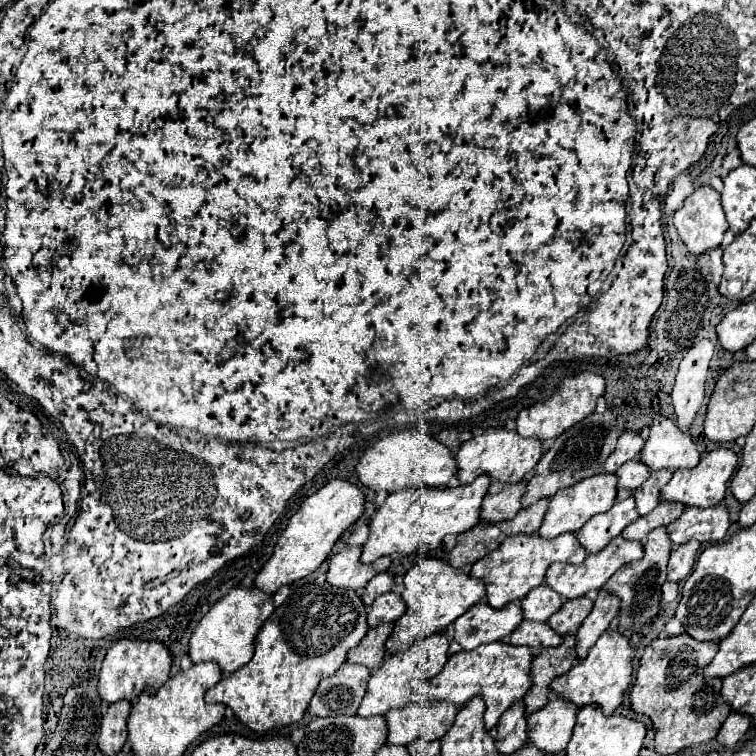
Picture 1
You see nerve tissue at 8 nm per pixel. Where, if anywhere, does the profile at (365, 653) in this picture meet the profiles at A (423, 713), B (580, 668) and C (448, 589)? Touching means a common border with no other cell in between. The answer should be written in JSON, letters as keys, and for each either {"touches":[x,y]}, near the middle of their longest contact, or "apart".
{"A":"apart","B":"apart","C":{"touches":[387,638]}}

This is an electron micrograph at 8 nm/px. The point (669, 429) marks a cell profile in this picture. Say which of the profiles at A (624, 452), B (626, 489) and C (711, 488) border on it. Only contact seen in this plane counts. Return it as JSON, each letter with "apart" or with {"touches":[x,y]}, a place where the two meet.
{"A":{"touches":[642,448]},"B":{"touches":[645,463]},"C":{"touches":[690,467]}}

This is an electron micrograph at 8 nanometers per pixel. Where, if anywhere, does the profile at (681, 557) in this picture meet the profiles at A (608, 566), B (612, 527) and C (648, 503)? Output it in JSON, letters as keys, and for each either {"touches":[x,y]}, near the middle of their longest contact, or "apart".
{"A":"apart","B":"apart","C":"apart"}

